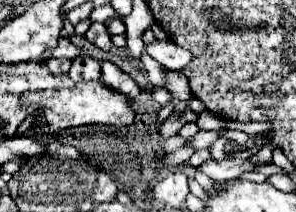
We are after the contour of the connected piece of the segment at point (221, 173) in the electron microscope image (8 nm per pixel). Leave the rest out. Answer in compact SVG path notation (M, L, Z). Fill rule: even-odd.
M235 156L233 160L213 160L211 158L211 160L205 160L201 166L197 166L197 170L213 178L215 182L227 182L227 180L241 176L243 172L251 172L253 164L249 160L241 160L239 156Z

